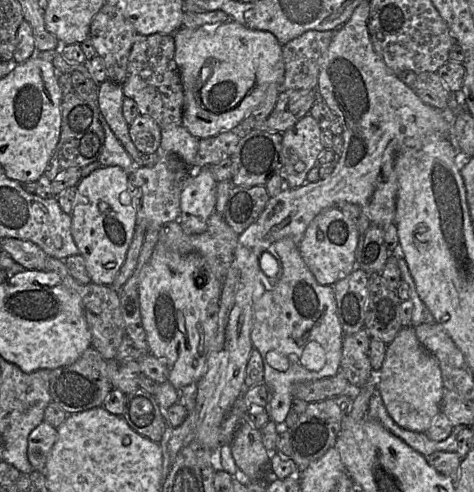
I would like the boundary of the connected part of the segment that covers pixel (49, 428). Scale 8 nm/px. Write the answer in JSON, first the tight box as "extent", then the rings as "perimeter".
{"extent":[27,420,57,471],"perimeter":[[[43,420],[28,437],[27,457],[34,470],[42,471],[57,439],[57,428]]]}

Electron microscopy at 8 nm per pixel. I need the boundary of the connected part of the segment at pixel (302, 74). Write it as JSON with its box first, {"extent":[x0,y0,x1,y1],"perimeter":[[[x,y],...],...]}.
{"extent":[281,30,336,90],"perimeter":[[[309,30],[282,46],[285,67],[281,90],[316,90],[321,57],[336,30]]]}

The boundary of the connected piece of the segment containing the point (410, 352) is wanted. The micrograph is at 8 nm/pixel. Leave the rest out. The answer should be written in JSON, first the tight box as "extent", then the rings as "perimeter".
{"extent":[376,325,443,433],"perimeter":[[[412,325],[403,326],[387,345],[383,365],[376,372],[376,386],[389,415],[403,428],[418,433],[426,432],[436,415],[441,413],[443,381],[439,362],[419,342]]]}

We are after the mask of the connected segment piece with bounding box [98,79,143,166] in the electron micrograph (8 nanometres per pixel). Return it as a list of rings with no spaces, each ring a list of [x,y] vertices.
[[[110,79],[100,84],[98,105],[101,114],[106,119],[115,136],[131,156],[134,164],[136,164],[136,166],[143,166],[140,157],[141,152],[138,151],[131,140],[129,124],[123,116],[122,104],[124,98],[122,84],[113,82]]]

